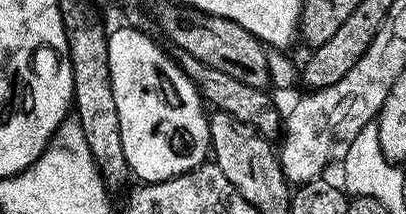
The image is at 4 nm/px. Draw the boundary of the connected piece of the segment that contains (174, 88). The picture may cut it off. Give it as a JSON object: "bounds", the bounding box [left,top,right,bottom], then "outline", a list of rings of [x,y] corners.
{"bounds":[107,24,210,183],"outline":[[[121,24],[117,31],[109,34],[109,47],[107,48],[107,56],[111,64],[111,84],[115,88],[115,105],[119,107],[119,132],[123,136],[123,156],[127,156],[127,164],[129,165],[132,177],[140,180],[142,183],[162,182],[163,180],[171,180],[180,174],[191,172],[196,166],[202,165],[210,157],[209,148],[209,119],[207,117],[207,106],[201,97],[201,93],[197,91],[197,85],[188,78],[171,57],[170,51],[165,51],[159,43],[149,35],[144,29],[137,29],[128,24]]]}

